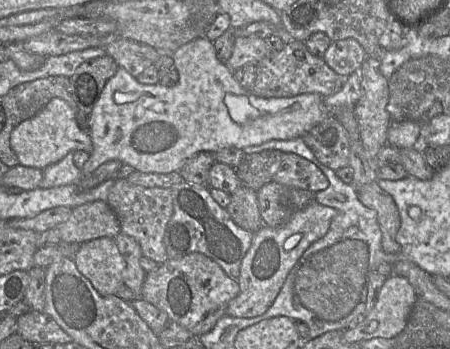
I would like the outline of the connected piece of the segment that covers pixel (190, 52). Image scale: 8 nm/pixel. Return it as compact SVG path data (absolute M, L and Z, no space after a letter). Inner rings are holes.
M200 36L176 49L172 53L172 59L174 67L178 71L179 80L171 87L162 85L160 82L157 84L142 84L137 78L133 77L125 68L119 67L113 77L111 77L105 84L101 95L96 102L90 119L89 134L92 139L93 149L90 153L88 160L85 162L83 167L80 169L83 177L92 174L100 165L110 160L119 160L123 164L132 166L135 170L144 173L171 173L179 171L183 164L193 156L200 152L211 152L216 153L217 151L234 147L243 150L245 147L261 145L270 140L290 140L295 138L301 138L301 136L312 127L322 122L323 120L333 116L335 109L341 108L354 108L356 103L361 97L361 81L360 81L360 69L355 71L347 78L344 79L344 84L341 90L330 96L322 96L317 93L305 93L294 97L286 98L261 98L252 94L252 92L245 90L237 82L233 76L233 71L227 66L227 64L221 62L215 53L213 42L204 36Z

